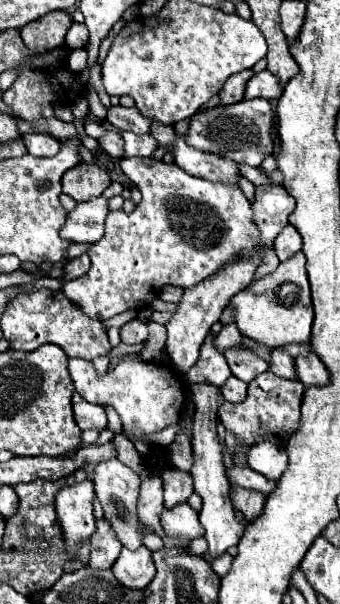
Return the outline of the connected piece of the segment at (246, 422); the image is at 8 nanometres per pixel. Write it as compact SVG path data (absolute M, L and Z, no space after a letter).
M267 370L249 382L247 398L243 402L239 404L225 402L219 408L217 416L223 422L223 426L237 436L237 440L243 440L249 446L265 440L277 440L277 438L285 438L287 442L289 436L299 428L299 420L301 420L299 410L301 410L303 392L305 386L299 380L285 380L275 376L271 370Z

